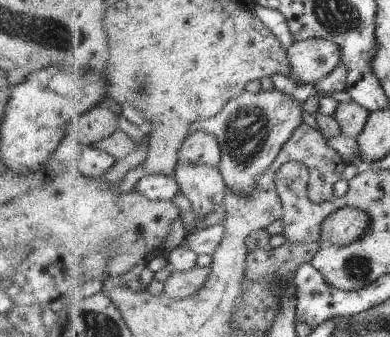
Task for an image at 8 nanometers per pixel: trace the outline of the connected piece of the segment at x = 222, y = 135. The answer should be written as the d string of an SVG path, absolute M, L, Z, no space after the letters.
M276 88L272 91L261 90L258 93L245 91L242 93L242 96L230 100L228 106L214 116L214 118L194 124L195 129L203 128L218 136L223 150L223 161L220 167L222 174L225 176L226 184L234 192L238 192L240 196L246 196L246 198L252 198L256 194L258 178L276 162L286 144L294 138L296 131L304 124L302 103L304 102L299 102L297 99L282 93Z

